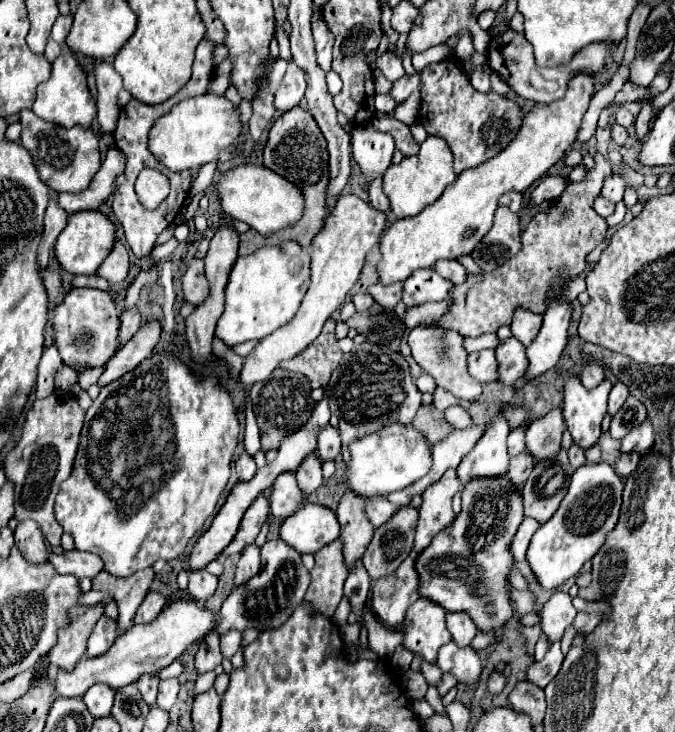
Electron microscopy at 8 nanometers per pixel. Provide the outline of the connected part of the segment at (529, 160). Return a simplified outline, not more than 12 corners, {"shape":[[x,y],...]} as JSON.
{"shape":[[594,79],[524,115],[500,155],[380,239],[382,285],[472,253],[500,195],[576,143]]}

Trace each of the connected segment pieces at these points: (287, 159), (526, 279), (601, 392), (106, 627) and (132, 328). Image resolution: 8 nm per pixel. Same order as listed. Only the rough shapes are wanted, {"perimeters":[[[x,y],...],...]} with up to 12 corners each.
{"perimeters":[[[302,107],[282,113],[264,167],[298,185],[304,217],[278,231],[308,247],[326,213],[328,151]],[[612,167],[534,215],[522,251],[452,289],[438,321],[496,333],[516,309],[544,313],[558,271],[578,275],[608,229],[592,205]],[[564,383],[564,421],[576,445],[600,437],[612,383]],[[102,615],[88,639],[88,657],[114,645],[116,621]],[[136,307],[120,315],[120,345],[140,329]]]}

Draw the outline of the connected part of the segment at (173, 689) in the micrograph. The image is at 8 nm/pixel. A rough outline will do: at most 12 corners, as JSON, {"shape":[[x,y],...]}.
{"shape":[[178,679],[160,681],[156,707],[170,711]]}

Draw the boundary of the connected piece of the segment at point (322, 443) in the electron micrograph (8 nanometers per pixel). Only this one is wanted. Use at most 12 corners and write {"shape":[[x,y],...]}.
{"shape":[[326,425],[318,435],[316,453],[322,461],[340,455],[338,427]]}

